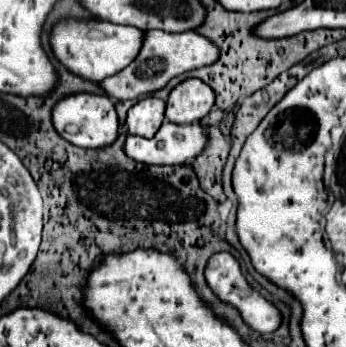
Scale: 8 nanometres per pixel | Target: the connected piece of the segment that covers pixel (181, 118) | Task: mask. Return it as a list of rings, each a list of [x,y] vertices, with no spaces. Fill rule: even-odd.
[[[186,79],[168,97],[166,119],[172,123],[194,123],[210,113],[214,91],[200,79]]]

